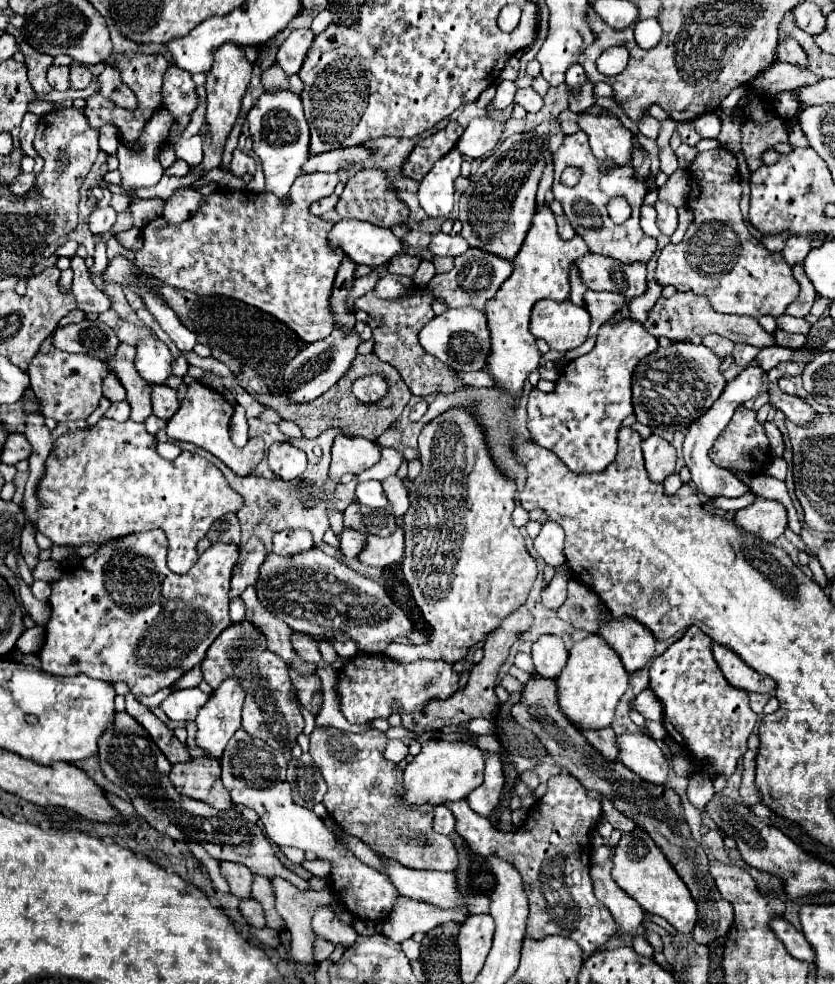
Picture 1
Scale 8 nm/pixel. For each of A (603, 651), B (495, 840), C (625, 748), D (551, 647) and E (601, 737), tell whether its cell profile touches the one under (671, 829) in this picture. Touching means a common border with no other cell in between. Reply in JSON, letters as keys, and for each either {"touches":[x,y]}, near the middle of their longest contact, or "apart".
{"A":{"touches":[562,710]},"B":{"touches":[575,777]},"C":{"touches":[638,775]},"D":{"touches":[545,677]},"E":{"touches":[596,749]}}

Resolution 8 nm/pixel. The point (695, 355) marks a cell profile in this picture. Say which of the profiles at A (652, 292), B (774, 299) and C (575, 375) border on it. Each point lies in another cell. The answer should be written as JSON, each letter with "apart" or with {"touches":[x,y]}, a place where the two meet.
{"A":"apart","B":"apart","C":{"touches":[631,378]}}

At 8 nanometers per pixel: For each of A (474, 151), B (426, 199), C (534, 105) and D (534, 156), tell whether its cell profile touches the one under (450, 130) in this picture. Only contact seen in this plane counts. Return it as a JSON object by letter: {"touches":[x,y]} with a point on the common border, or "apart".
{"A":{"touches":[459,137]},"B":{"touches":[436,162]},"C":"apart","D":"apart"}

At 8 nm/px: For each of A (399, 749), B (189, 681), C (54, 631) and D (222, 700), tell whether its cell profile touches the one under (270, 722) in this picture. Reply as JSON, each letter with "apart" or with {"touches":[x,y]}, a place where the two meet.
{"A":"apart","B":{"touches":[201,672]},"C":{"touches":[213,641]},"D":{"touches":[243,697]}}

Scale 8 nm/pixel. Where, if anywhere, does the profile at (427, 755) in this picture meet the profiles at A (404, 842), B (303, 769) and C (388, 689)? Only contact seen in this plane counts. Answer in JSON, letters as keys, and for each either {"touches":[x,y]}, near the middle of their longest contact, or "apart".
{"A":{"touches":[417,804]},"B":"apart","C":"apart"}

